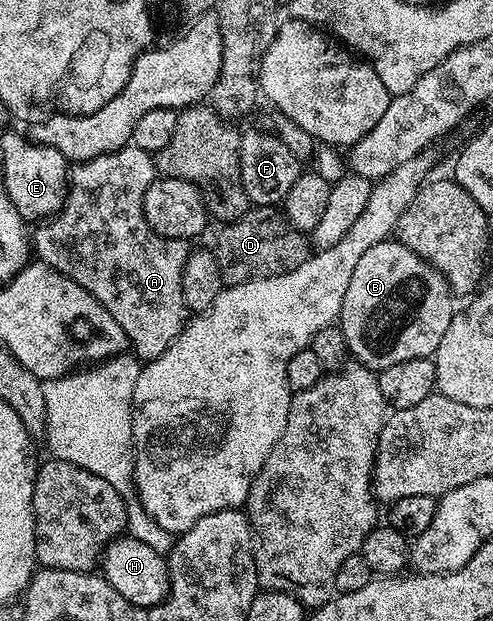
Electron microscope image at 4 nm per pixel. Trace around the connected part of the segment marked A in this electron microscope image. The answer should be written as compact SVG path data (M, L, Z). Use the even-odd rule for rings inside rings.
M132 144L106 154L100 154L86 162L73 162L69 167L69 184L65 191L65 203L62 204L61 211L53 215L52 218L42 221L38 225L41 227L37 231L34 229L31 234L31 246L36 257L40 261L46 262L51 268L55 268L59 273L75 280L75 284L87 288L87 292L91 292L91 296L95 296L95 300L99 300L99 304L103 304L103 308L107 308L107 312L111 312L111 316L115 316L119 328L123 328L126 343L131 347L132 353L141 359L142 363L158 358L176 340L187 321L187 307L183 296L183 270L191 253L190 243L184 238L159 236L153 231L151 224L147 224L147 220L143 216L143 196L147 192L147 188L151 188L156 177L158 177L158 172L154 155Z

